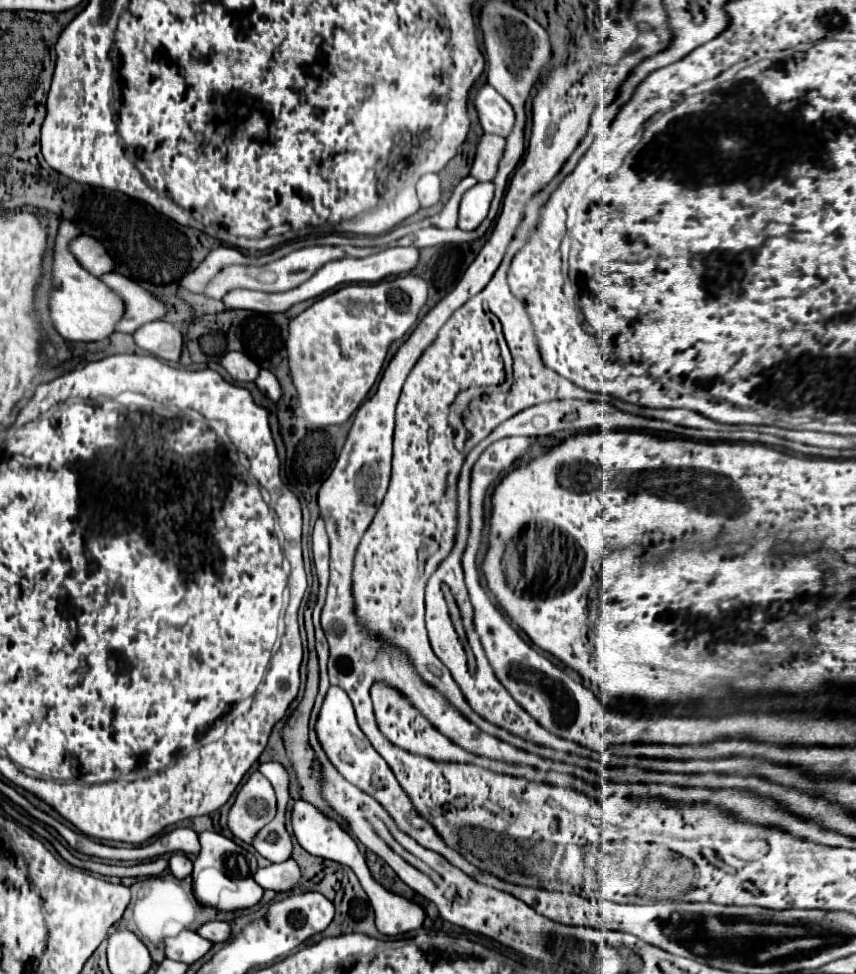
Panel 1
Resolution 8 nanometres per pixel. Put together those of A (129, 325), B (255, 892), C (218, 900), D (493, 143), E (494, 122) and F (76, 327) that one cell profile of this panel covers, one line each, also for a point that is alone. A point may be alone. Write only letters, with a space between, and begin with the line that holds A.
A
B C
D
E
F

